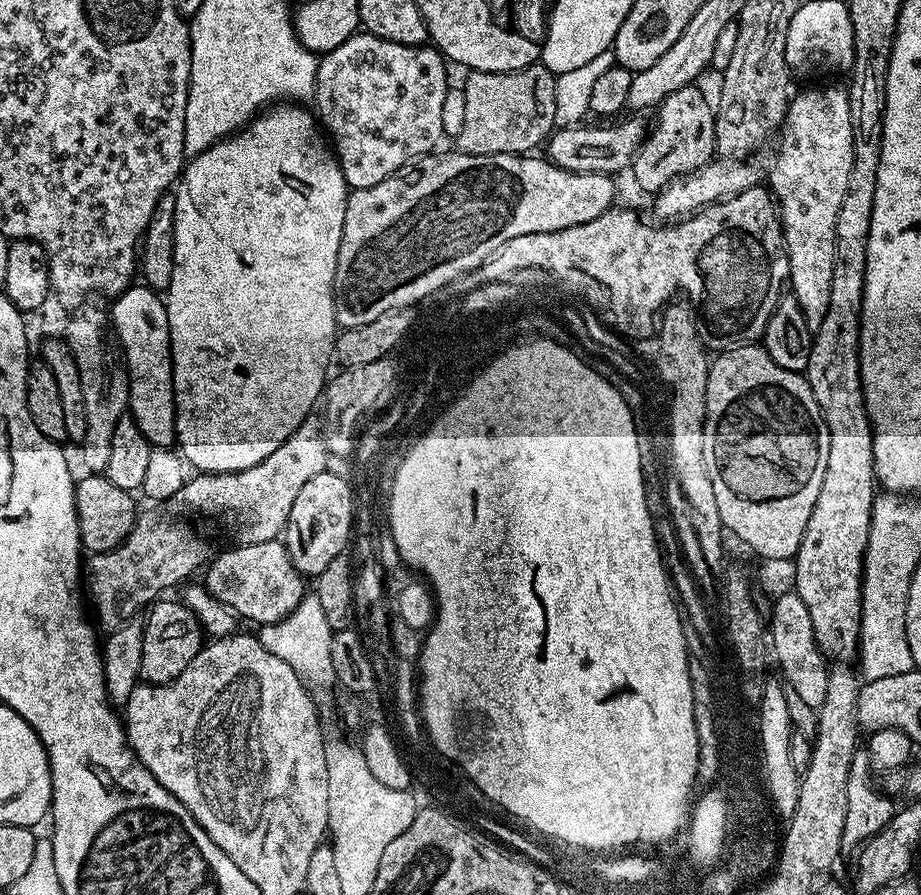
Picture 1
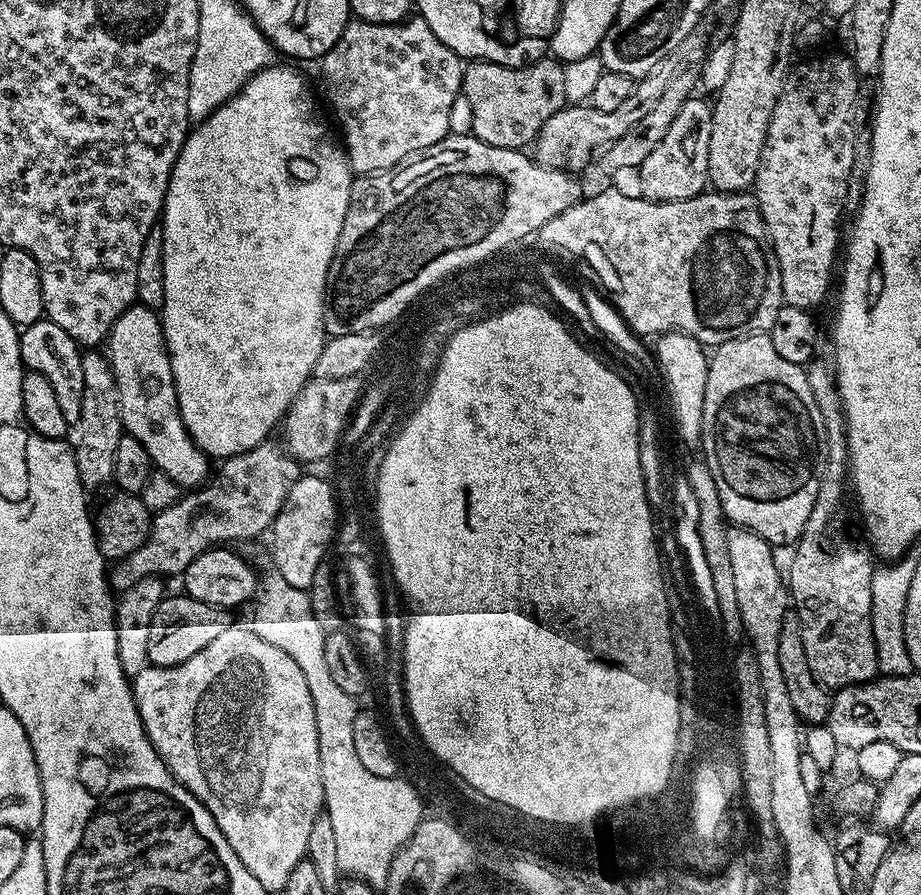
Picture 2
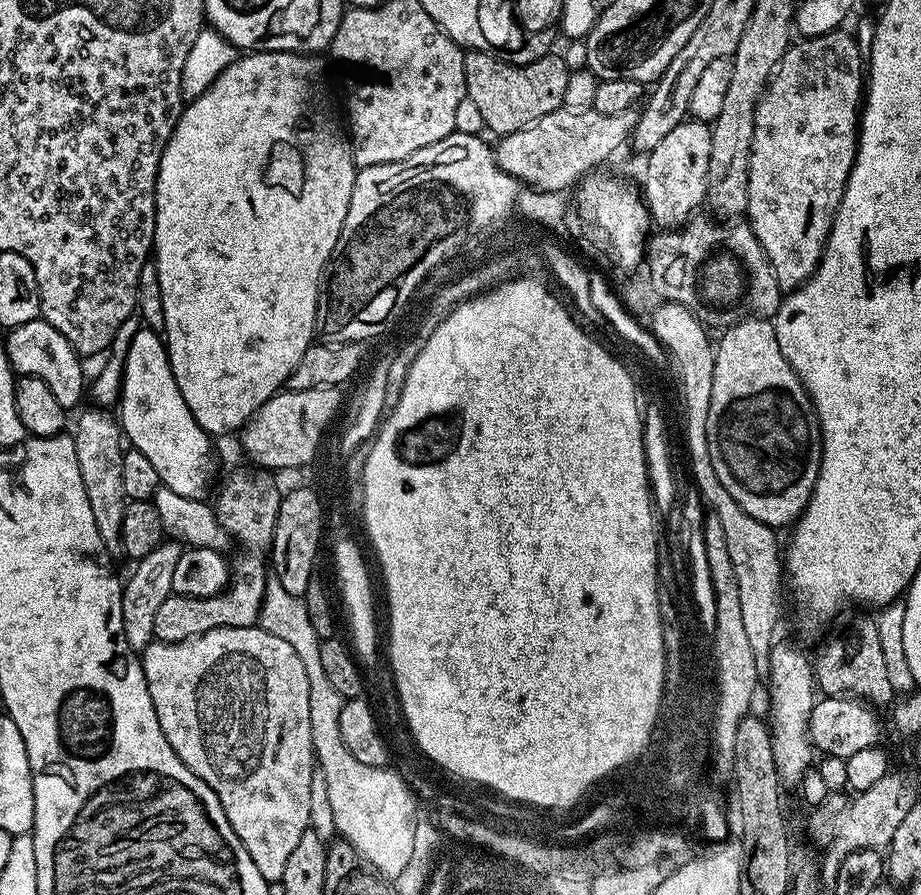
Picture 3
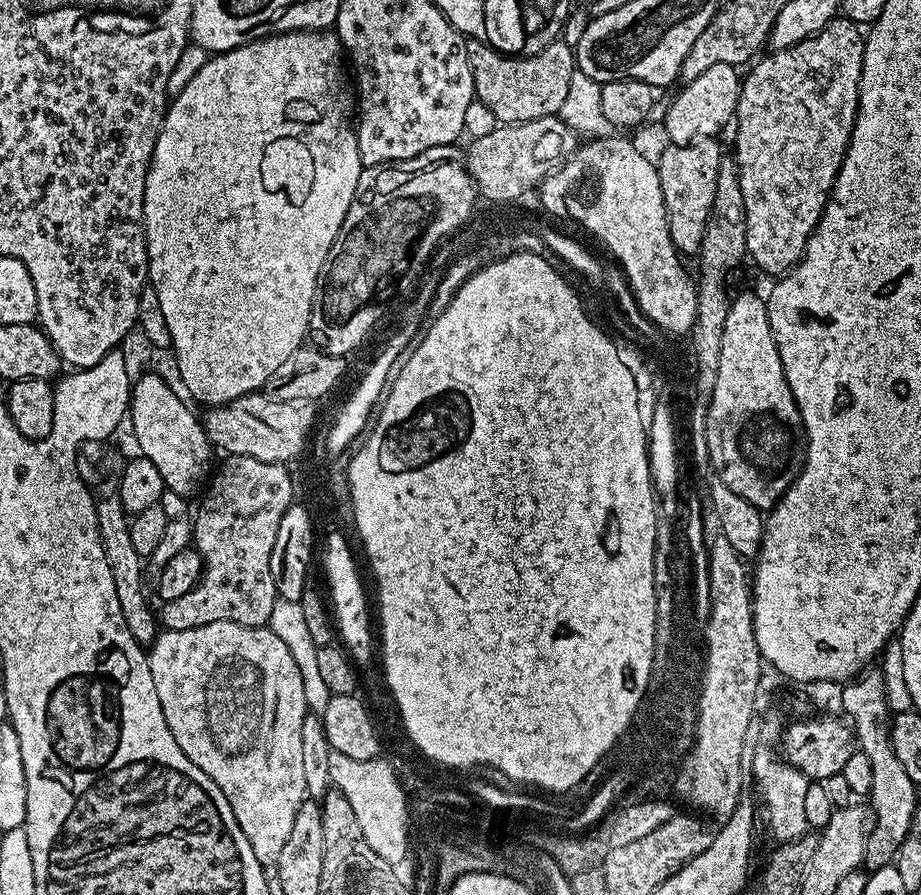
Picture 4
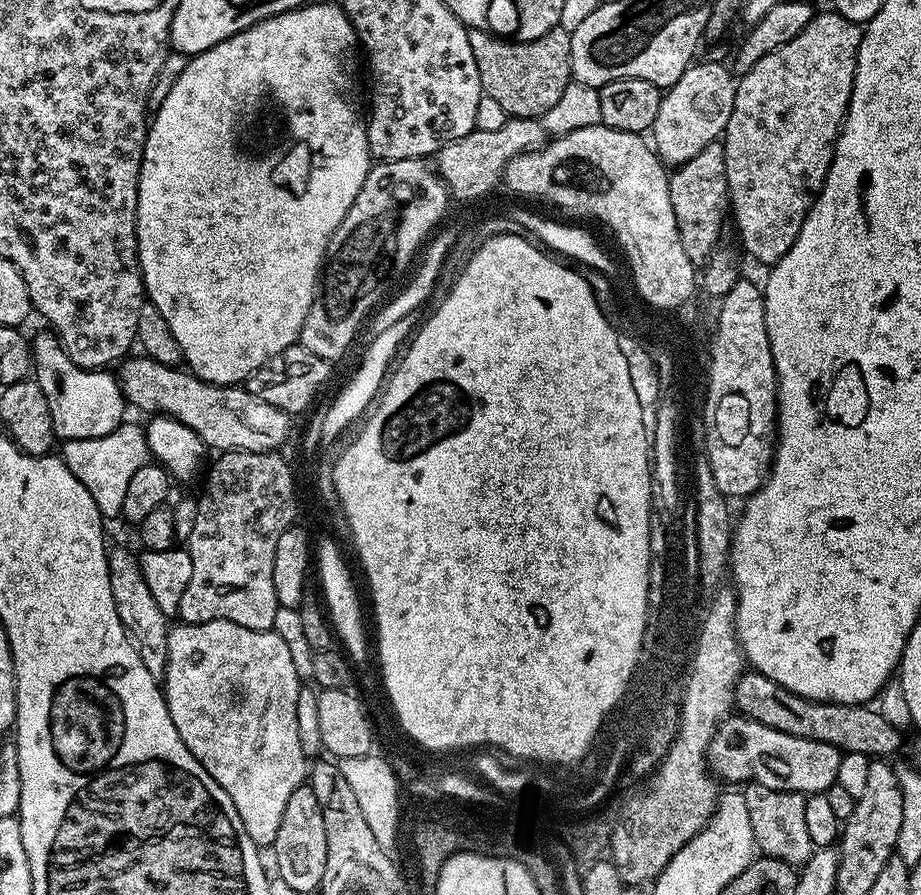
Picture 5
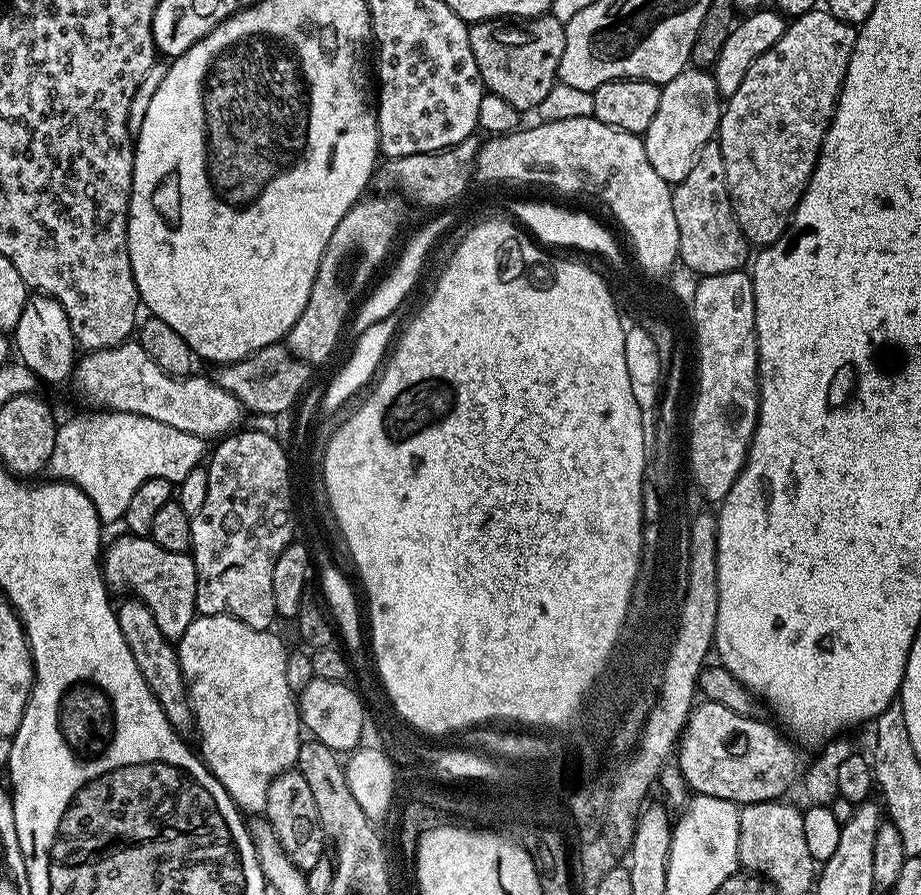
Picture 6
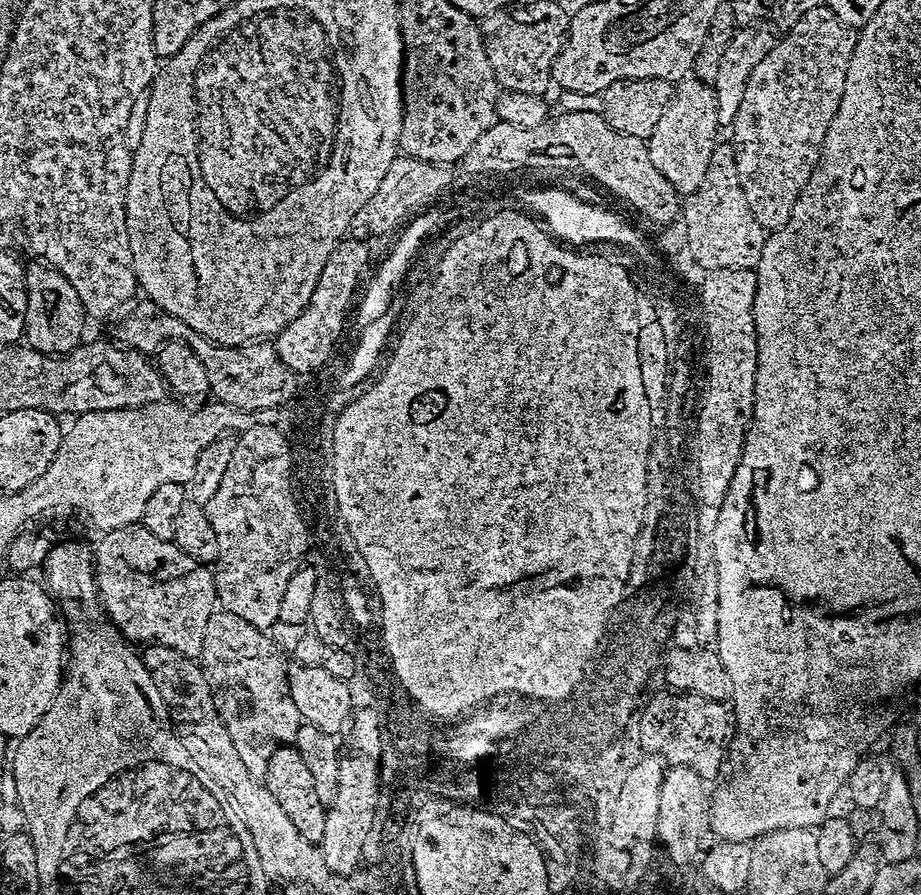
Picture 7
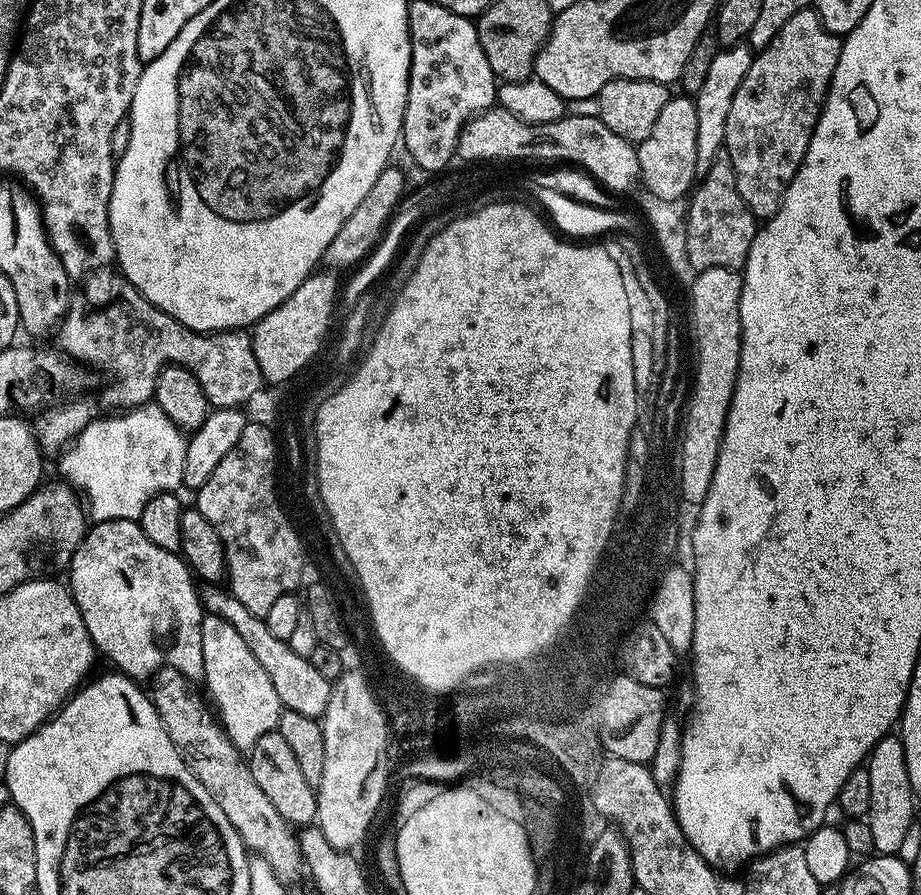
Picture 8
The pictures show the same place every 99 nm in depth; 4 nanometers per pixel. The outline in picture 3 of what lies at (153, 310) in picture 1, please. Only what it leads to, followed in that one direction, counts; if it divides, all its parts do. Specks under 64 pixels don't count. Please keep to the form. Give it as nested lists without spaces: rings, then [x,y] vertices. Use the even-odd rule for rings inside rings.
[[[141,326],[130,342],[129,352],[124,360],[119,408],[118,419],[127,443],[135,451],[146,454],[147,460],[154,465],[154,470],[158,470],[161,485],[174,490],[174,494],[182,494],[182,498],[207,501],[213,491],[212,479],[216,476],[216,456],[212,453],[214,440],[209,433],[200,429],[194,414],[190,414],[190,406],[186,406],[186,398],[182,398],[178,382],[174,382],[174,374],[170,370],[168,345],[159,331]]]

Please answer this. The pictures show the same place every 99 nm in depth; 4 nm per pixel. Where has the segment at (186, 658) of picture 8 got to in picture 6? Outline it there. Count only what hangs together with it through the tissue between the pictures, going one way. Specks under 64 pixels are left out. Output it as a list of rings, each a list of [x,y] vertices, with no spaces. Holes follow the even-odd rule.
[[[123,534],[112,545],[107,545],[102,556],[102,567],[104,579],[109,589],[125,588],[137,600],[143,600],[144,605],[154,614],[154,622],[166,634],[166,638],[173,642],[178,642],[190,626],[190,622],[195,620],[198,613],[196,610],[196,564],[192,561],[188,552],[175,552],[165,550],[162,546],[155,544],[148,536],[134,536]]]

